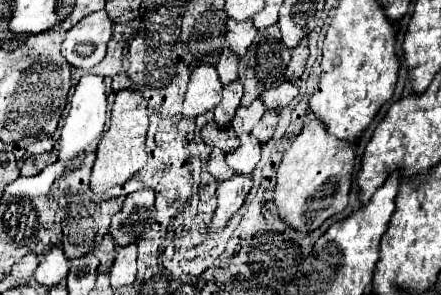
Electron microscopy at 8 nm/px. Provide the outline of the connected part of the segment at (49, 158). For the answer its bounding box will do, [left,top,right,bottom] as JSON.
[32,149,58,172]

